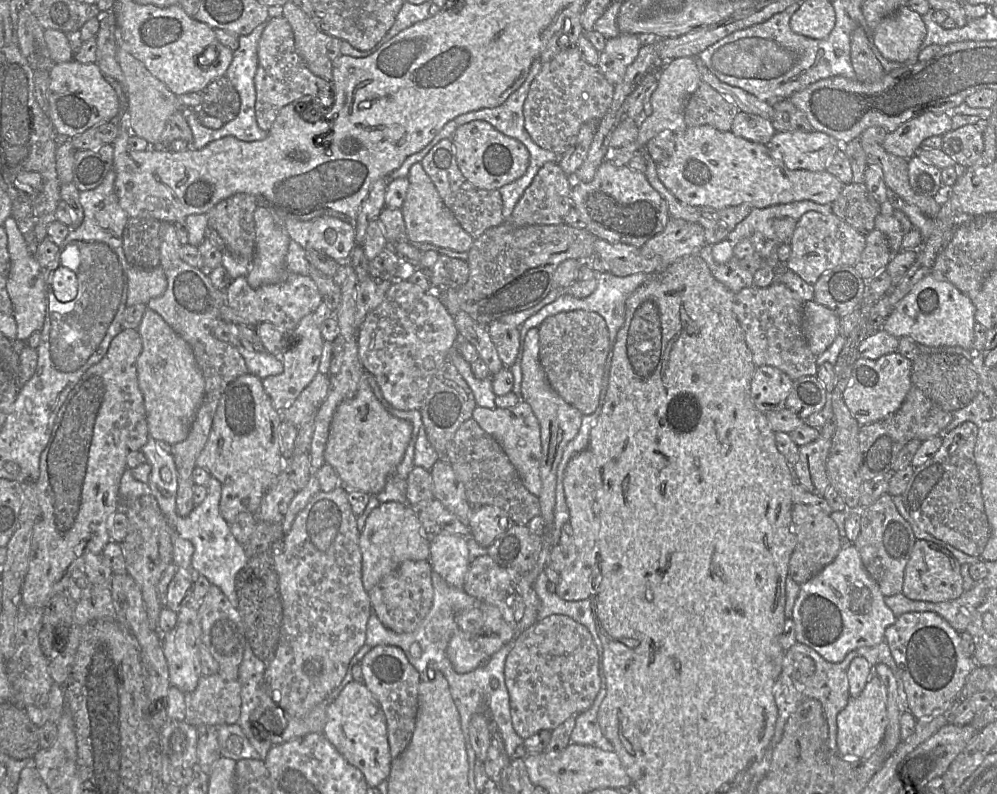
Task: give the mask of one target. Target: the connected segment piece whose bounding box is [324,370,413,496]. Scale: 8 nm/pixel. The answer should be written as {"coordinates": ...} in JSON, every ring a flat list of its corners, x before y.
{"coordinates":[[366,372,359,380,355,396,344,400,334,413,324,458,335,469,347,490,359,490,376,496,401,463,413,426,407,420,393,416,382,406,369,385]]}

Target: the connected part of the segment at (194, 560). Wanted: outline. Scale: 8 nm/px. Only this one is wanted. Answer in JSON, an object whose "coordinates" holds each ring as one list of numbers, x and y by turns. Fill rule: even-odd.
{"coordinates":[[149,437,147,443,140,450,146,457,146,462,151,466,151,472,147,483,142,483,133,478,131,469,126,469,121,477,119,499,126,506,139,498,149,494,153,496,164,516,174,530,184,539,189,540,194,552,191,558,192,568,196,575,206,577,209,582,217,586,228,598,234,607,238,607,238,599,235,591,235,576,247,563,248,557,244,546,241,545,231,532,230,525,226,522,219,510,222,486,215,478,211,477,207,484,207,495,202,503,195,505,189,515,182,517,176,512,176,493,178,488,177,469,174,458,170,453,157,445,157,440],[160,469,170,469,172,479,164,482,160,476]]}

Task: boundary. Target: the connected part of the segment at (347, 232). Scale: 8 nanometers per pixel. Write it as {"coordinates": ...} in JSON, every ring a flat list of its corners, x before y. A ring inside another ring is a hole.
{"coordinates":[[322,216,309,221,283,218,283,227,290,239,305,250,321,251,339,264,350,263,350,254,356,245,354,224]]}

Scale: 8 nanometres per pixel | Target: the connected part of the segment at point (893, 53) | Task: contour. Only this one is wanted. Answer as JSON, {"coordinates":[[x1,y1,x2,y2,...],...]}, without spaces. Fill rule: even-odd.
{"coordinates":[[905,6,878,23,872,42,885,59,903,62,921,45,926,33,922,16]]}

